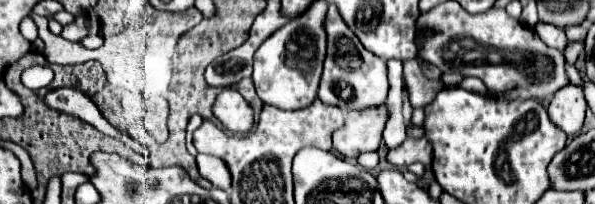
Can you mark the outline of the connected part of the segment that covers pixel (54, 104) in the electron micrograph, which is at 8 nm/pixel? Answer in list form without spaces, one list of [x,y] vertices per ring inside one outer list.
[[[59,88],[47,94],[47,106],[51,110],[57,110],[61,114],[69,114],[73,118],[79,118],[91,126],[95,126],[99,132],[117,138],[117,130],[101,116],[99,108],[87,98],[83,92],[73,88]]]

